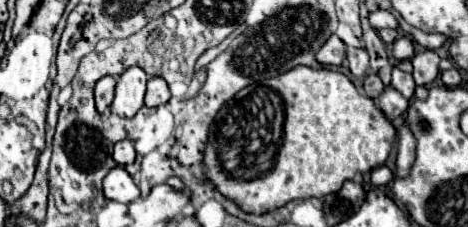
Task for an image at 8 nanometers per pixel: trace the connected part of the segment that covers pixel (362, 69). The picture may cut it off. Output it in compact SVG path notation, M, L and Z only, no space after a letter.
M349 47L347 49L347 61L349 69L355 77L365 77L369 73L369 55L361 47Z

